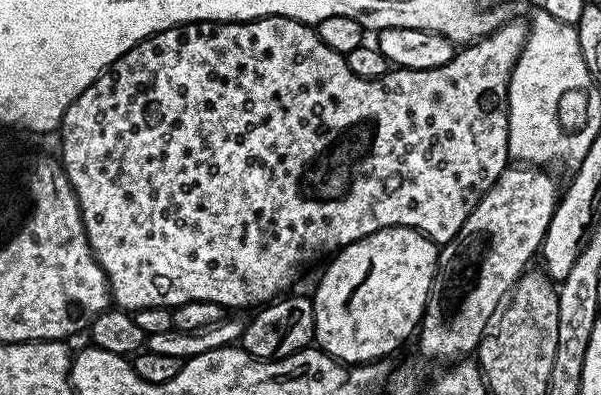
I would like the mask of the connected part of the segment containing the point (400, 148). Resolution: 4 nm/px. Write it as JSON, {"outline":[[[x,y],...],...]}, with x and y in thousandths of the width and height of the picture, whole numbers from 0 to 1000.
{"outline":[[[428,43],[423,53],[321,53],[316,63],[293,63],[278,78],[265,78],[258,89],[238,99],[225,119],[218,119],[218,129],[206,134],[183,175],[168,185],[165,200],[158,200],[158,210],[151,210],[151,220],[145,220],[145,230],[138,230],[138,241],[131,241],[111,271],[98,319],[98,339],[101,337],[101,400],[98,408],[106,425],[108,451],[115,456],[115,468],[121,476],[121,491],[128,496],[135,562],[141,577],[151,635],[158,646],[165,676],[171,676],[175,704],[181,709],[186,770],[193,780],[210,787],[226,787],[245,777],[271,777],[290,785],[304,767],[349,762],[364,767],[376,787],[414,780],[419,785],[423,777],[439,775],[443,767],[466,754],[476,737],[486,734],[481,729],[493,716],[494,699],[501,691],[501,668],[517,658],[526,641],[549,638],[547,643],[552,643],[556,635],[572,630],[576,620],[591,615],[624,585],[637,585],[652,570],[694,580],[699,590],[707,590],[719,610],[727,613],[729,623],[737,623],[750,605],[757,605],[757,595],[764,595],[770,565],[777,565],[777,544],[784,544],[784,534],[790,534],[797,504],[804,504],[804,494],[810,494],[810,484],[817,484],[824,453],[830,453],[830,443],[850,408],[847,395],[847,203],[854,187],[857,159],[874,116],[880,66],[872,51],[869,56],[845,53],[829,63],[812,91],[762,122],[755,132],[750,159],[737,159],[737,170],[717,170],[717,180],[684,180],[654,170],[631,200],[604,200],[597,190],[591,190],[591,180],[584,180],[584,170],[577,170],[574,137],[551,129],[551,119],[544,119],[544,109],[537,109],[537,99],[531,99],[522,66],[483,43]]]}

